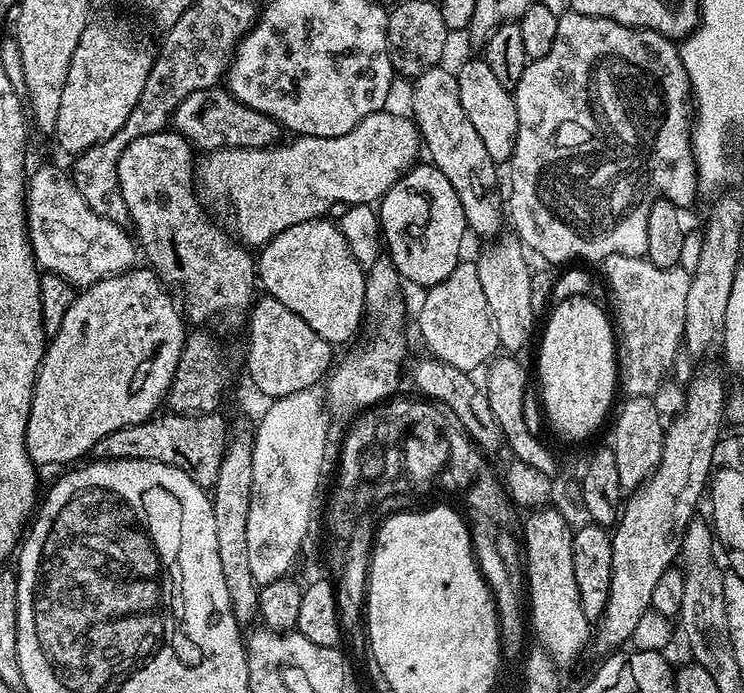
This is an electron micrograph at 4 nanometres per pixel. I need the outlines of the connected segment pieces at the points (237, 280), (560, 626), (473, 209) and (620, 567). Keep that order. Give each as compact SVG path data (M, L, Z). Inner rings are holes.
M175 130L142 134L142 138L134 138L134 142L130 142L126 150L122 150L121 157L117 160L117 184L128 207L131 223L136 223L135 235L138 237L139 247L144 247L142 256L149 260L145 261L169 289L177 288L180 291L179 299L182 301L182 312L187 323L208 324L211 320L221 320L226 327L232 328L238 324L243 325L249 315L254 303L252 291L257 291L258 288L258 268L254 263L253 253L247 247L241 246L227 232L228 237L214 221L204 217L205 209L194 187L192 155L192 145Z
M544 506L539 510L532 510L527 513L528 521L523 521L522 524L522 560L526 565L526 608L530 613L530 628L534 633L536 631L536 636L538 639L539 647L543 648L545 652L548 653L549 658L551 658L553 664L556 665L557 669L564 670L567 664L572 664L580 655L584 652L584 647L588 644L588 635L590 637L593 635L594 628L593 625L588 620L586 614L583 613L582 604L579 598L579 590L575 584L575 574L574 574L574 554L572 553L572 537L574 533L573 526L568 525L568 520L560 512L555 512L552 506Z
M444 67L431 68L415 77L411 115L420 129L426 156L428 152L427 159L439 172L446 174L450 186L454 186L454 194L458 194L458 202L462 202L469 229L480 236L492 236L500 228L500 216L502 220L502 192L500 196L496 189L496 164L488 153L491 152L489 144L478 130L474 130L474 122L468 112L462 110L456 72Z
M700 372L686 384L685 408L670 420L664 433L664 445L661 458L654 472L623 505L611 535L611 578L609 594L605 610L596 624L596 639L604 648L612 648L618 644L626 644L634 632L638 622L645 615L652 603L654 585L665 570L670 568L680 551L680 538L685 527L691 521L703 492L705 495L712 471L714 450L722 439L720 423L726 420L726 392L724 396L724 380L712 372Z

